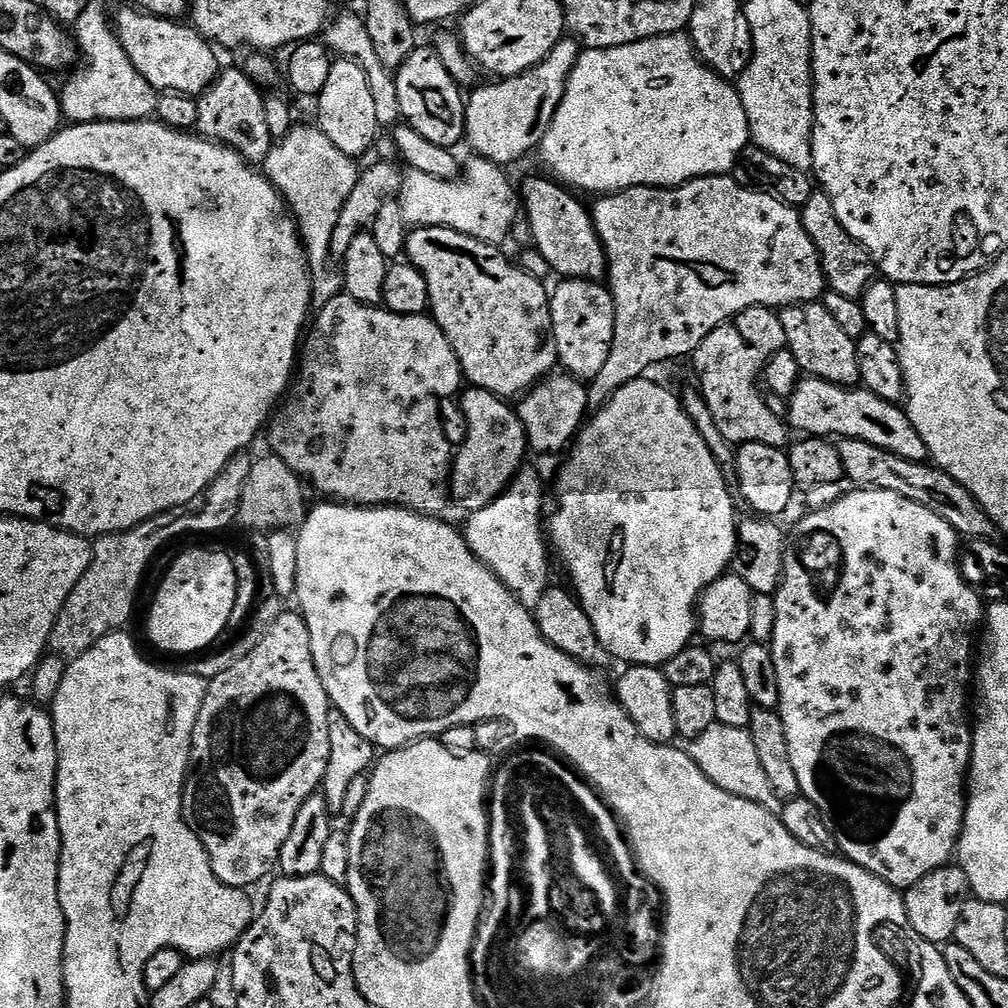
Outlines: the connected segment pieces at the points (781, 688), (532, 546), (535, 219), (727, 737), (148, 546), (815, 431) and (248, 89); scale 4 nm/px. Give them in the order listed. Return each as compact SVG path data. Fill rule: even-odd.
M857 487L845 491L838 502L809 511L807 515L808 526L829 528L836 532L836 536L840 536L840 544L844 544L844 552L848 552L848 576L844 576L844 588L836 592L836 600L824 608L824 604L812 596L812 588L808 588L808 576L804 576L804 572L800 572L800 567L794 566L792 560L784 560L784 577L780 579L774 597L776 621L770 647L774 670L778 670L778 711L786 726L790 762L794 762L794 774L798 774L798 786L803 799L818 806L832 829L835 847L844 859L862 866L879 880L886 881L891 888L907 890L926 878L926 874L945 867L951 861L948 859L956 856L956 844L960 841L960 831L964 825L968 760L972 756L970 685L974 680L974 641L984 622L986 604L980 601L979 594L964 581L960 573L956 555L960 552L962 537L953 530L950 522L942 522L934 510L926 510L926 506L910 502L910 498L894 494L894 490Z
M522 466L516 471L516 477L505 488L504 493L490 506L482 506L482 510L474 510L467 513L468 521L462 524L464 541L470 546L470 550L480 559L494 575L510 590L518 602L522 602L525 608L535 609L538 598L550 587L548 580L548 552L550 556L550 544L546 539L545 529L542 527L544 516L544 480L540 477L540 472L536 468Z
M547 179L528 180L524 184L524 192L522 188L522 212L528 215L531 243L542 254L542 258L550 262L557 277L603 281L608 270L608 259L604 256L604 247L596 232L596 223L592 221L591 211L583 208L565 185L555 179Z
M715 724L706 730L706 734L698 734L687 745L686 751L692 760L722 790L734 794L738 798L746 798L750 802L760 804L768 812L776 812L781 807L780 797L774 794L774 786L770 786L770 778L762 770L762 762L754 747L754 738L746 728L738 726L722 726Z
M241 454L239 456L233 456L231 460L229 460L228 464L224 469L222 470L219 477L217 477L216 480L212 481L212 485L208 488L208 491L206 493L206 501L208 500L208 505L205 506L204 509L201 510L201 512L196 512L193 514L193 516L184 516L181 518L181 520L172 520L169 522L169 524L160 524L164 523L161 522L159 519L155 520L147 520L145 524L140 524L137 526L137 528L131 528L128 532L115 532L112 536L102 536L99 537L91 545L92 550L92 565L89 566L89 568L86 570L84 574L82 574L82 578L77 582L77 584L74 586L72 592L70 595L66 598L66 602L62 606L62 610L60 613L56 615L56 621L54 622L54 626L52 627L52 639L50 641L50 648L55 655L58 655L63 658L75 658L78 656L81 656L82 654L86 654L86 650L90 650L90 646L94 646L99 642L103 636L108 635L109 632L113 631L114 626L124 626L124 623L127 622L128 619L132 616L132 607L136 604L136 591L140 588L140 579L144 576L144 571L148 568L148 563L152 560L152 555L155 554L156 551L159 550L160 547L163 546L164 543L167 542L168 539L171 538L171 536L176 536L179 534L180 531L188 532L193 528L196 532L220 532L224 528L224 523L227 522L228 519L233 519L234 516L234 505L237 503L239 494L242 489L244 489L244 483L248 481L248 475L250 474L250 470L252 469L253 461L251 459L247 460L247 455Z
M804 378L787 397L786 404L787 423L805 437L865 440L912 464L923 464L929 459L926 442L922 442L922 434L914 430L914 422L910 422L907 411L899 403L878 398L863 387Z
M225 67L215 82L196 100L198 118L195 131L201 137L219 142L225 148L232 148L253 166L263 165L274 143L270 126L266 126L265 93L243 67Z

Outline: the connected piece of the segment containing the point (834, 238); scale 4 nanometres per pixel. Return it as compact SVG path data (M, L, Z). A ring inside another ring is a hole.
M813 191L802 209L802 219L806 234L810 234L820 255L820 265L824 268L827 287L846 298L860 300L866 289L877 279L878 269L865 248L844 229L842 222L838 222L834 206L824 191Z

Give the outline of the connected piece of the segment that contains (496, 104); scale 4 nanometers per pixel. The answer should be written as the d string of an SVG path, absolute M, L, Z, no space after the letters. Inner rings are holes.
M562 38L543 62L528 72L492 82L496 84L473 87L472 96L470 92L464 105L464 134L466 144L476 151L473 153L481 160L501 166L509 166L527 152L535 153L566 94L568 79L581 51L575 39Z

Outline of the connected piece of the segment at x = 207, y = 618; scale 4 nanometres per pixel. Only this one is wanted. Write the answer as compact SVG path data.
M204 548L184 552L156 588L156 601L148 612L148 636L153 646L164 652L188 657L203 653L226 632L235 601L236 575L229 553L207 552Z

